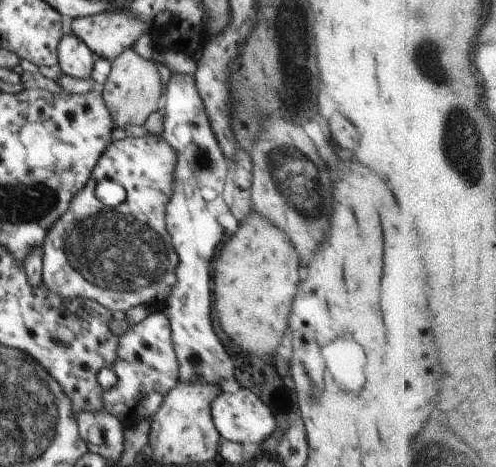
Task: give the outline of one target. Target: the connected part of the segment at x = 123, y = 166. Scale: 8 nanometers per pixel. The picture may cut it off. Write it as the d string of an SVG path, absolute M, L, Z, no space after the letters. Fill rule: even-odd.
M149 134L146 137L132 137L111 142L97 160L86 186L71 198L70 208L51 226L51 229L49 229L43 240L41 245L44 252L42 282L52 292L58 293L61 297L90 299L91 301L100 303L112 312L126 313L126 311L129 311L131 307L135 307L136 305L147 305L147 307L155 307L157 311L162 310L166 305L166 299L170 297L171 292L174 290L176 269L179 267L179 255L176 254L176 251L172 247L172 239L166 228L166 205L169 203L174 190L174 173L177 160L178 157L175 150L163 139L163 136ZM103 180L119 182L119 185L122 185L126 189L126 200L114 208L107 207L104 203L101 203L96 198L95 188Z

